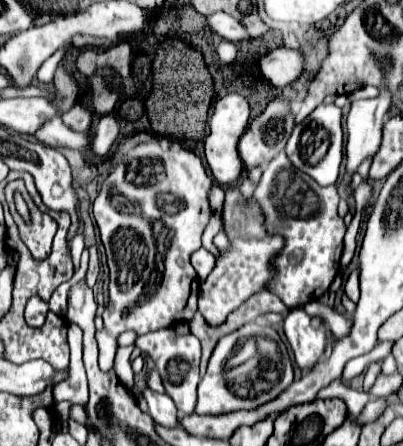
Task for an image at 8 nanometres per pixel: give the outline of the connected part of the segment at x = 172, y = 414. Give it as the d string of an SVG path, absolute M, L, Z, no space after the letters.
M143 391L147 405L149 405L149 413L155 419L155 423L163 425L163 427L179 427L179 417L177 417L177 409L175 403L171 401L169 395L159 395L155 391Z

